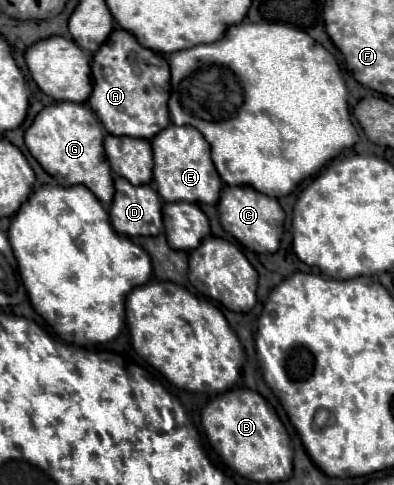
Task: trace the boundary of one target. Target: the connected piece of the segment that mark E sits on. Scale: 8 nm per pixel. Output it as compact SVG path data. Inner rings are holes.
M169 125L163 133L155 135L151 141L153 147L153 179L157 191L165 201L187 201L187 203L209 203L217 205L221 195L221 177L211 161L211 147L205 137L195 127L177 127Z

